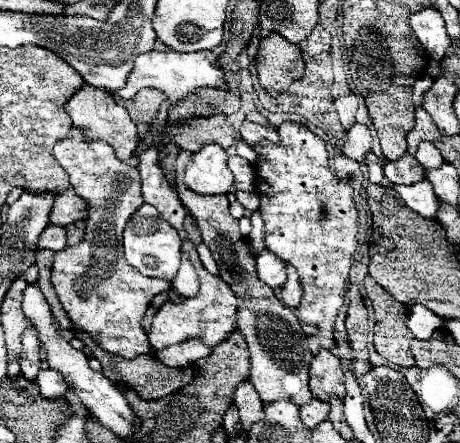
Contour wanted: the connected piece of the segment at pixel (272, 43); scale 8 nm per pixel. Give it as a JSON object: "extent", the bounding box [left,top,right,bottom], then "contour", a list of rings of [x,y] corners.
{"extent":[256,32,304,96],"contour":[[[278,32],[260,38],[256,66],[258,66],[260,84],[272,96],[280,96],[282,92],[286,92],[288,86],[294,80],[302,78],[304,74],[304,60],[302,60],[300,46],[288,42]]]}

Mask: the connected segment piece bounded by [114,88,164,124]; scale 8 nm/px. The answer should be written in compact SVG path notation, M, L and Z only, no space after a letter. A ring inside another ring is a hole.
M146 88L146 90L140 90L130 100L124 100L120 96L114 96L114 100L130 112L130 116L136 124L140 124L140 122L150 124L154 120L154 116L158 114L158 108L160 108L164 96L162 96L162 92L154 92L152 88Z

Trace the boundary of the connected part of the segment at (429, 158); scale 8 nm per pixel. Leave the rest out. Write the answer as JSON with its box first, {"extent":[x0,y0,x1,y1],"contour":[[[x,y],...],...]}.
{"extent":[415,140,444,170],"contour":[[[428,140],[418,144],[415,158],[426,170],[439,168],[444,161],[441,153],[438,152],[438,148],[432,142],[428,142]]]}

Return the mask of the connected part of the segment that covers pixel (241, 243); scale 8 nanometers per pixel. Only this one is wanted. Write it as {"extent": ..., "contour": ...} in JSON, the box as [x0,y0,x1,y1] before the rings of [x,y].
{"extent":[176,150,312,408],"contour":[[[182,150],[176,160],[176,192],[182,204],[194,216],[204,244],[210,248],[218,268],[220,278],[230,284],[232,292],[238,296],[238,328],[244,334],[250,348],[250,382],[258,390],[258,396],[264,402],[288,400],[298,408],[312,400],[312,392],[308,388],[308,366],[312,360],[312,352],[308,348],[308,338],[302,332],[302,326],[294,312],[286,308],[274,294],[274,290],[264,284],[254,272],[254,256],[248,246],[248,238],[244,238],[238,230],[238,220],[228,212],[228,198],[224,194],[202,196],[192,192],[184,184],[184,172],[192,152]]]}

